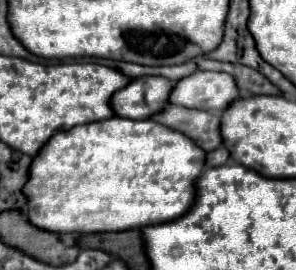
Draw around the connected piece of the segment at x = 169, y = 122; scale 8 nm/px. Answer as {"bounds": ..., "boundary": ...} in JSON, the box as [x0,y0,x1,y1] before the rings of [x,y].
{"bounds":[153,104,221,152],"boundary":[[[169,104],[167,110],[153,116],[153,120],[161,122],[163,126],[183,132],[193,142],[197,142],[197,146],[201,146],[205,152],[215,150],[215,142],[219,140],[221,120],[219,116],[205,110],[189,110],[183,106]]]}

